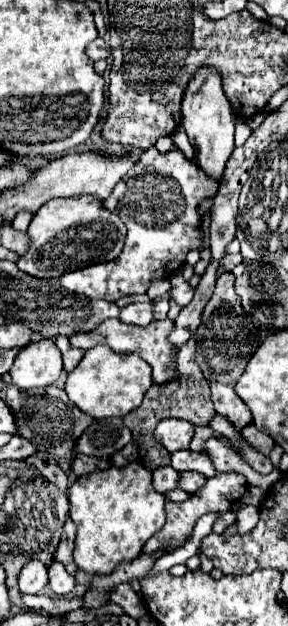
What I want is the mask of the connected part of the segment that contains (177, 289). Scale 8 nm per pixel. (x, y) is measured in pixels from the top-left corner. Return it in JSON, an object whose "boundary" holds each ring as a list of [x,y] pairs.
{"boundary":[[[180,272],[180,274],[172,274],[170,284],[172,284],[170,296],[172,296],[180,306],[186,306],[186,304],[192,300],[192,296],[194,296],[194,288],[182,278],[182,272]]]}

